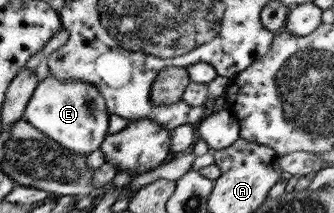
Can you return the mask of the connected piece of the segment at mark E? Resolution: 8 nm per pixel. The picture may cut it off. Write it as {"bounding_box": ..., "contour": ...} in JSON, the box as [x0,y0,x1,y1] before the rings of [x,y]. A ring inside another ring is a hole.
{"bounding_box":[24,76,110,157],"contour":[[[48,76],[37,82],[32,98],[28,100],[24,117],[40,132],[57,142],[62,148],[68,148],[75,154],[88,157],[100,148],[108,135],[110,113],[106,108],[105,98],[96,86],[88,82],[66,80],[60,82],[56,76]]]}

